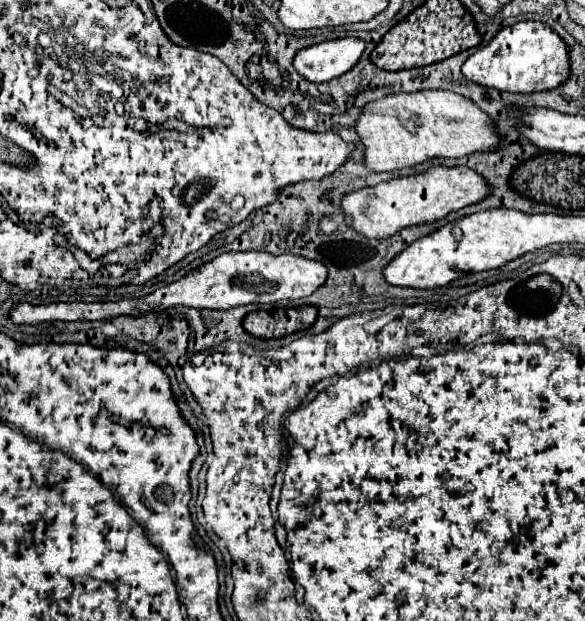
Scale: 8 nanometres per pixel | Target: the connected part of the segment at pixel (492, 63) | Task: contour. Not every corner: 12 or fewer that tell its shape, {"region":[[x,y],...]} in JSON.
{"region":[[547,24],[501,28],[463,76],[507,92],[541,92],[569,74]]}

